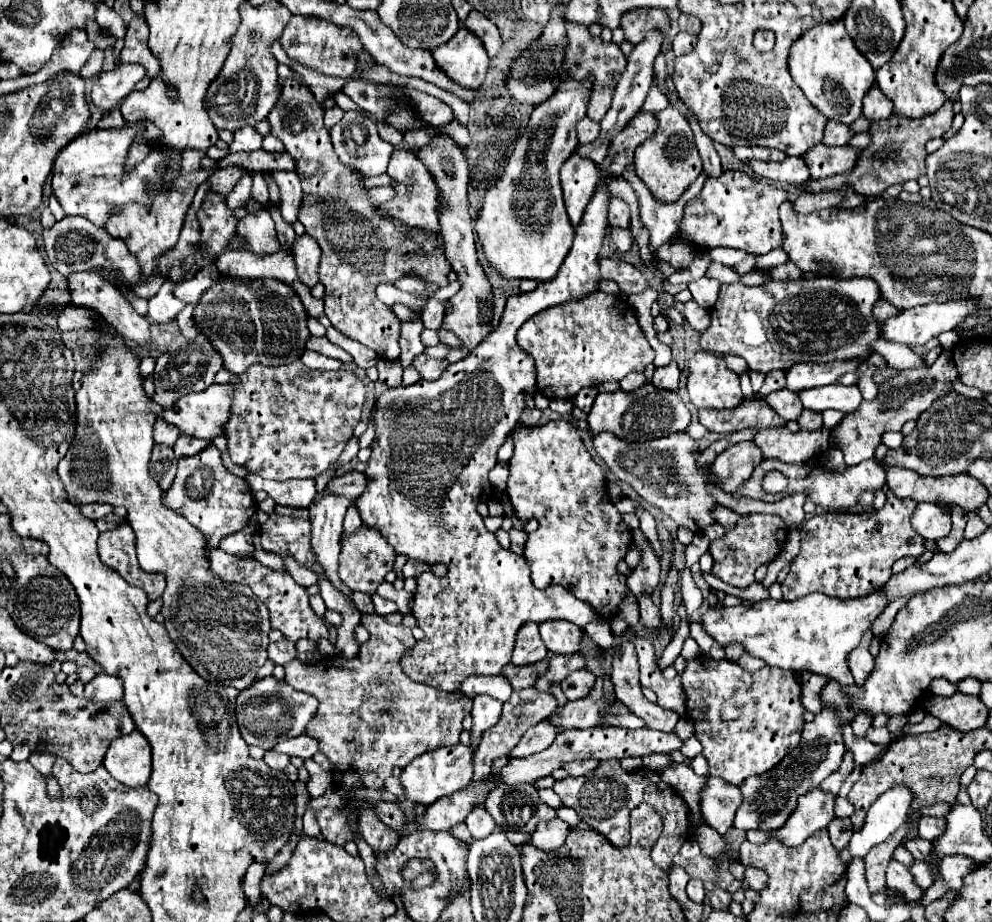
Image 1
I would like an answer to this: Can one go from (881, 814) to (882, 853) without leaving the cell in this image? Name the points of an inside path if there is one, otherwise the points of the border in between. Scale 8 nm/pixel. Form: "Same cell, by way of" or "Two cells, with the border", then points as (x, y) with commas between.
Two cells, with the border (864, 858), (872, 848), (886, 841), (908, 819)

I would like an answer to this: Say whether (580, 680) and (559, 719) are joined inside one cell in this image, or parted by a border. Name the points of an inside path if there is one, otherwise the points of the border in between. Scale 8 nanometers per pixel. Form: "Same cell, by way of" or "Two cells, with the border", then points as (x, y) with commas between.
Two cells, with the border (569, 702), (578, 701), (579, 699), (583, 699), (583, 697), (586, 697), (589, 694), (589, 691), (591, 691), (592, 686), (594, 686), (596, 678)

